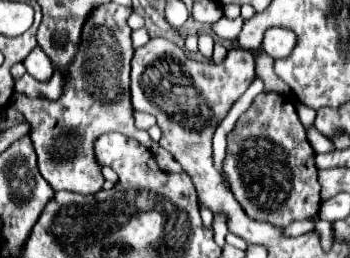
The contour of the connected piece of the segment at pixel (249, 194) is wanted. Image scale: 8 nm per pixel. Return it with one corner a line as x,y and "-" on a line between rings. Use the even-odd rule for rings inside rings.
261,93
253,99
251,107
237,119
233,131
227,135
223,169
235,199
253,219
287,227
297,219
311,219
319,213
321,187
313,163
313,147
307,141
289,95

